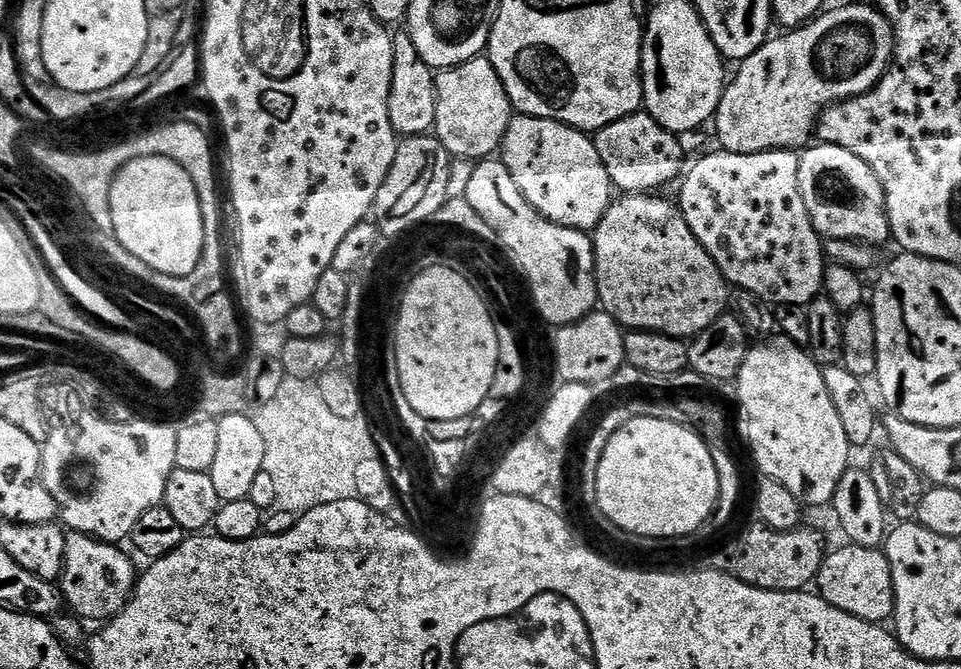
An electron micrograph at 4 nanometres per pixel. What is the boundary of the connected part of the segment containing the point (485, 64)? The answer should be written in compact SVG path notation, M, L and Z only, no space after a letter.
M483 55L456 68L445 68L436 77L438 114L434 134L454 158L479 162L491 157L504 143L514 109L502 78Z

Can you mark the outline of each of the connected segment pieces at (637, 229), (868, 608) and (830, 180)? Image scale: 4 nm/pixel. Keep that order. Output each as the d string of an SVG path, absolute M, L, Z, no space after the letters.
M624 194L613 199L612 204L606 210L602 222L591 233L592 249L596 251L596 294L598 304L603 311L608 312L620 323L620 327L625 330L635 330L638 332L661 332L667 336L679 336L681 338L691 338L697 336L706 326L710 326L719 316L725 315L724 303L728 300L729 285L726 283L724 275L718 270L714 258L706 254L704 247L694 238L690 226L686 226L686 218L680 213L679 207L668 200L663 200L660 194Z
M848 542L837 552L829 551L814 581L815 591L838 610L871 624L883 625L893 619L896 611L894 578L888 557L880 548L867 548Z
M823 142L817 143L817 145L817 148L809 147L800 158L802 202L806 202L806 210L810 214L812 225L816 227L817 232L828 240L858 240L862 244L873 246L889 243L892 230L886 210L886 194L882 190L882 182L878 182L874 170L870 170L870 166L866 166L866 162L862 162L862 158L858 158L858 154L850 154L850 150L846 150L842 146Z

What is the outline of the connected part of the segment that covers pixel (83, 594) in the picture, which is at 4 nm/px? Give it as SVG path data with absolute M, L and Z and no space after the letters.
M69 531L66 535L64 572L58 581L64 603L81 621L107 622L123 610L136 587L138 568L123 552L123 547L107 540L97 540L85 532Z

